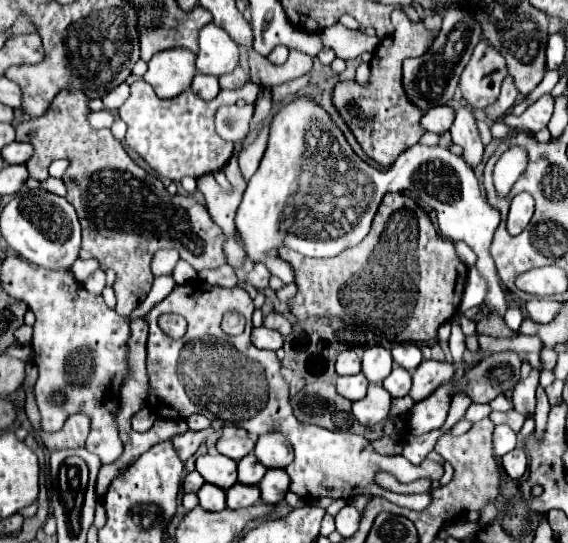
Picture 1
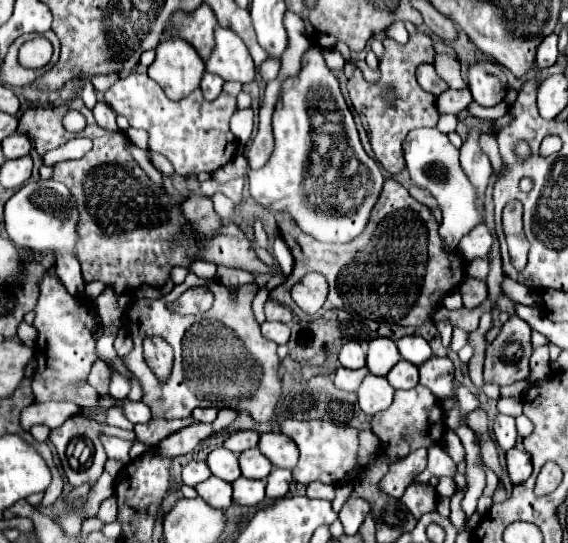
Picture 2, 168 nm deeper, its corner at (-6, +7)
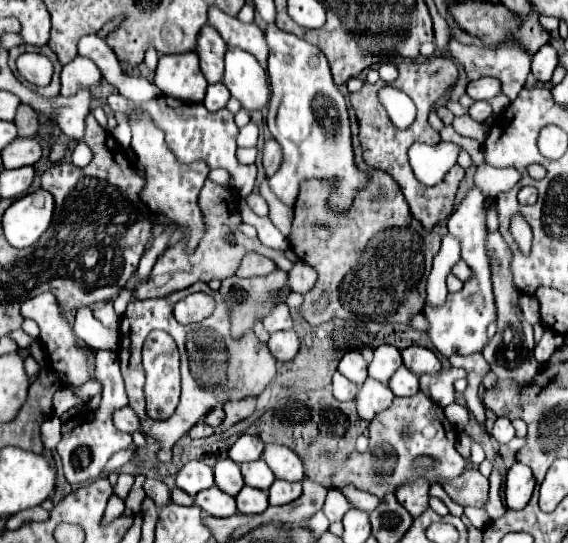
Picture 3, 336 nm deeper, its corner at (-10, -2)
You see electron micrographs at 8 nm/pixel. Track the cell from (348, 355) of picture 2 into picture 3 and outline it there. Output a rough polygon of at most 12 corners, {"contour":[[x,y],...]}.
{"contour":[[360,351],[340,359],[338,371],[358,387],[366,381],[366,361]]}

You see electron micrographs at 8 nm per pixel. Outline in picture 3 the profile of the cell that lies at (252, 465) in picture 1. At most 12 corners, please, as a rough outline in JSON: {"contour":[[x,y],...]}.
{"contour":[[258,459],[242,463],[244,483],[268,491],[270,467]]}

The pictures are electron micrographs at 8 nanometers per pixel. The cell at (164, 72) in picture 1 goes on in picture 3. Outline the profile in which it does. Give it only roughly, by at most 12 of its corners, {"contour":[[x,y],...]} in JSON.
{"contour":[[196,53],[162,55],[154,83],[200,103],[206,79]]}

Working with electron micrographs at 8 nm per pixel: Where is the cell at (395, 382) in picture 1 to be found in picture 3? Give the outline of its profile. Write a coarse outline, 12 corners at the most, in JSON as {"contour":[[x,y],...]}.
{"contour":[[404,365],[390,377],[394,395],[420,391],[418,377]]}

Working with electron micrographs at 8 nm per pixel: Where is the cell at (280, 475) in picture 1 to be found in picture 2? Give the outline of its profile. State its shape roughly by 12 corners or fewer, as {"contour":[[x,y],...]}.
{"contour":[[274,468],[266,478],[266,498],[286,496],[292,472]]}

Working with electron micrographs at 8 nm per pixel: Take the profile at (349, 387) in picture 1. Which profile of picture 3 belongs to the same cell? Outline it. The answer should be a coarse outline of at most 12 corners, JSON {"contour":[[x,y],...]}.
{"contour":[[340,373],[334,375],[332,389],[338,401],[352,401],[358,387]]}

